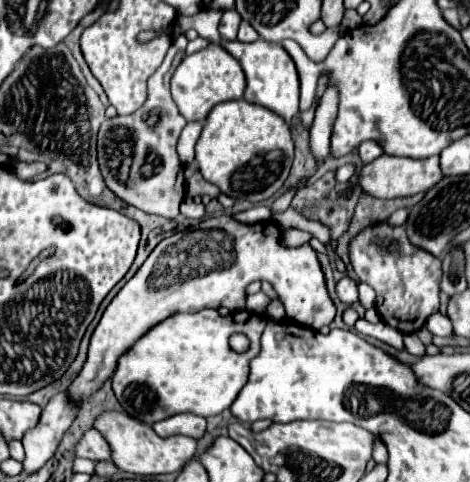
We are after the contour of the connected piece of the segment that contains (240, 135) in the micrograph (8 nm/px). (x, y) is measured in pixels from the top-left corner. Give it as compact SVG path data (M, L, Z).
M246 100L214 106L196 142L196 164L202 176L234 200L262 202L270 198L284 184L292 156L294 142L290 126L276 112Z

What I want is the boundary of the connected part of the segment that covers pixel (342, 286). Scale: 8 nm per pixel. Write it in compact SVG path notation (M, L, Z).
M348 276L340 278L338 284L336 284L336 294L348 306L354 304L354 302L358 302L358 282L352 280L352 278L348 278Z

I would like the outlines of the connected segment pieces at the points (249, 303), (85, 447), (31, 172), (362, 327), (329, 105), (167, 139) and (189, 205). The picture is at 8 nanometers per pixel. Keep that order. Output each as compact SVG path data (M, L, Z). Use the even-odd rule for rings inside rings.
M258 292L258 294L250 294L246 298L246 310L248 312L256 312L256 314L262 314L264 308L268 306L270 298L264 294L264 292Z
M88 430L82 434L80 442L74 446L74 452L78 458L88 458L94 462L110 460L110 446L102 436L98 436L96 430Z
M14 162L12 168L14 168L14 174L18 178L22 178L22 180L30 180L32 176L36 176L36 174L46 170L46 166L38 164L38 162L30 162L30 164L28 162Z
M360 318L360 320L354 324L354 328L356 328L356 332L358 332L358 334L372 336L372 338L376 338L376 340L382 340L382 342L390 344L390 346L392 346L392 348L396 348L396 350L404 350L402 332L398 332L398 330L390 328L390 326L388 326L388 324L384 324L384 322L370 324L370 322L366 322L364 318Z
M332 84L330 88L326 88L322 96L310 128L310 148L318 162L326 160L330 154L330 132L332 132L336 114L338 114L338 88L334 88Z
M184 35L173 39L164 64L148 78L148 98L142 108L128 116L106 118L96 140L98 164L106 186L126 204L164 218L176 218L180 214L178 206L184 198L184 166L178 158L176 144L186 120L172 100L170 79L185 57L187 45L188 39Z
M190 196L188 198L184 198L184 202L182 202L182 206L180 206L180 212L186 216L186 218L196 218L196 220L200 220L206 212L204 212L204 206L202 204L196 204Z

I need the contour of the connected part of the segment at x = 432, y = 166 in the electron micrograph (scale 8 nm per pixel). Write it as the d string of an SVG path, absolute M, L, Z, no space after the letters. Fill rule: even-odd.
M382 154L370 164L364 164L358 174L358 186L364 194L374 198L402 198L402 196L414 196L418 192L430 190L438 180L442 180L442 170L438 164L438 156L430 156L424 160L414 158L396 158Z

